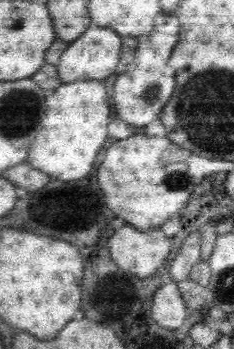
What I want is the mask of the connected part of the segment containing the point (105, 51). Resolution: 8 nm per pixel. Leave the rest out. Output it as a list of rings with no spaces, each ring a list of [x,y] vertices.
[[[89,25],[77,40],[70,43],[59,59],[56,65],[59,78],[63,83],[73,83],[76,80],[103,81],[114,77],[121,58],[121,37],[109,27]]]

